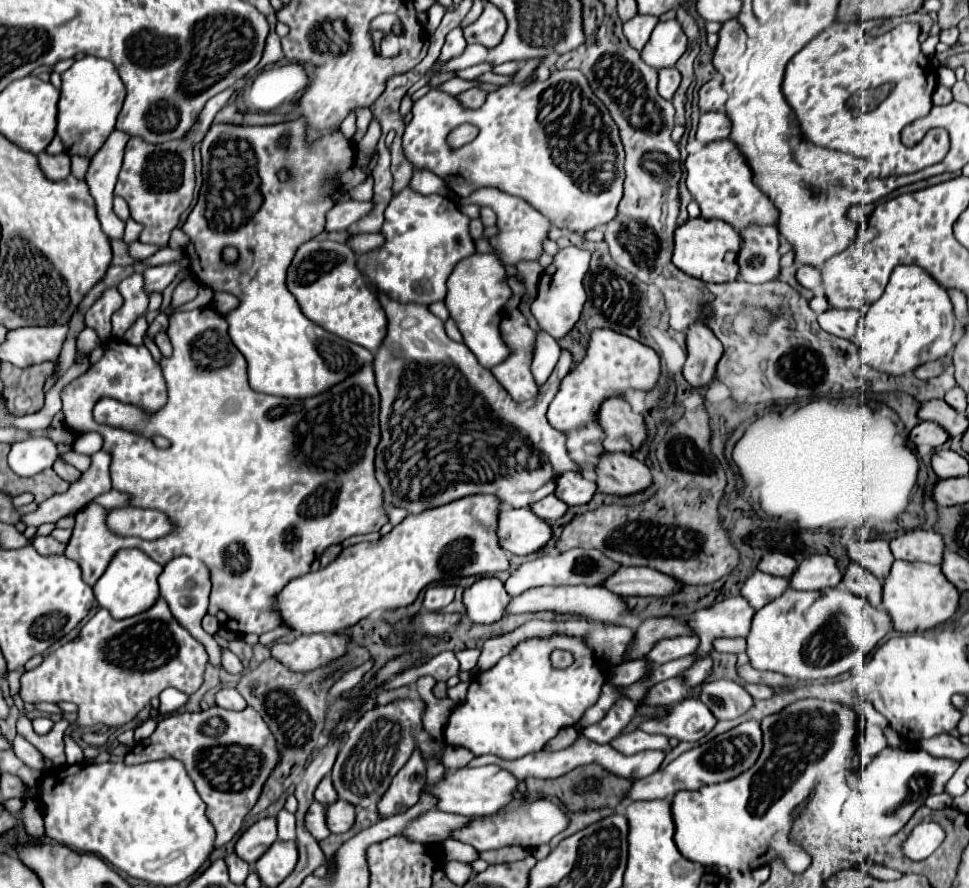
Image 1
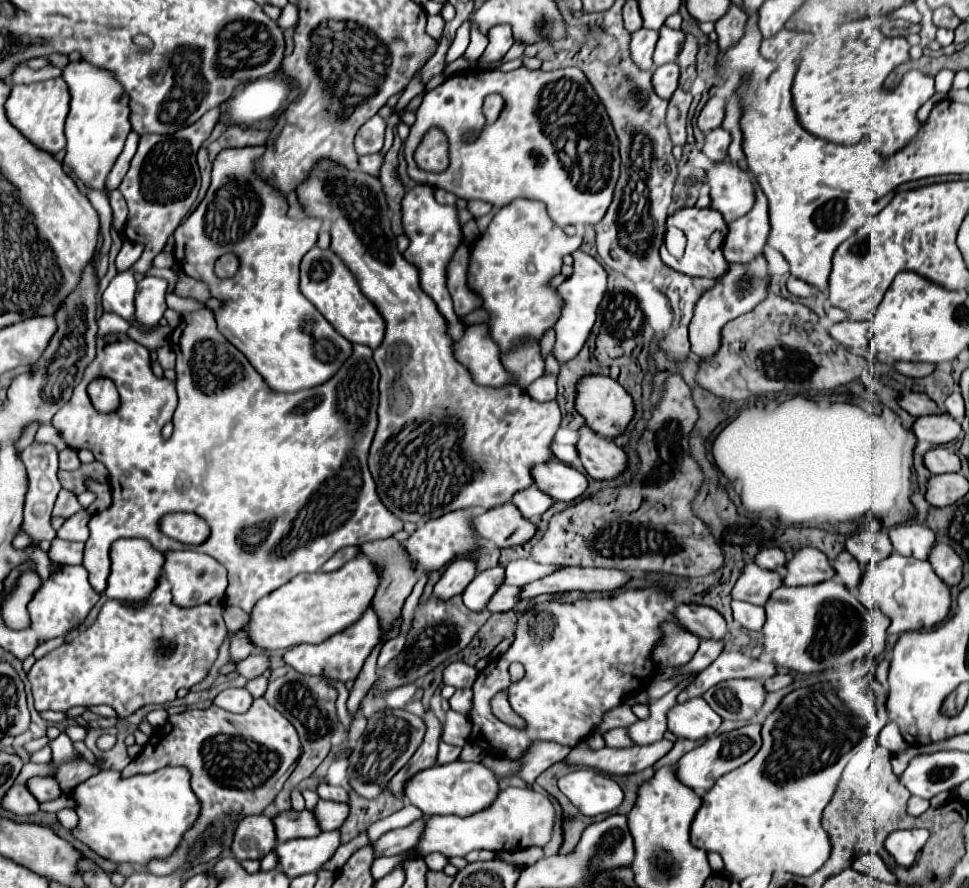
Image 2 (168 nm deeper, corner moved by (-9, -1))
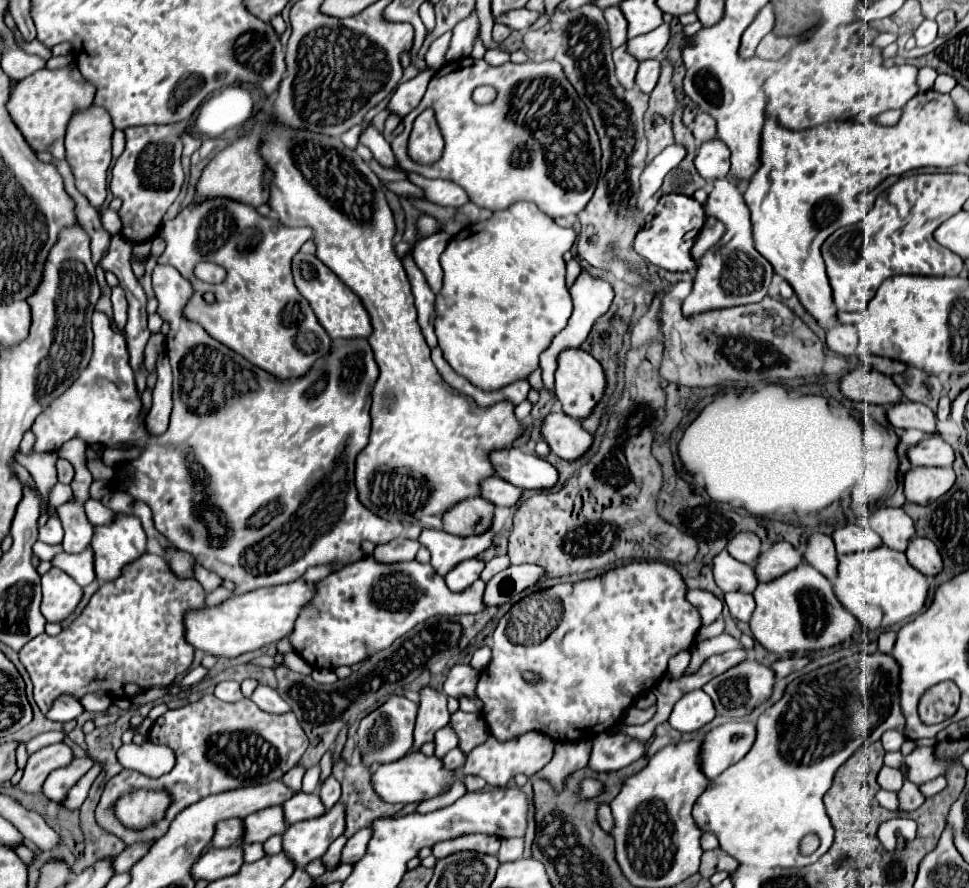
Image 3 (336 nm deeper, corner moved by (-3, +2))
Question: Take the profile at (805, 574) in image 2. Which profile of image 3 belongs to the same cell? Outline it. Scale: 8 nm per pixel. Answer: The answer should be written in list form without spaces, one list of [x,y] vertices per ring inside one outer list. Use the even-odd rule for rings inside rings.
[[[777,542],[769,552],[759,556],[755,572],[761,582],[771,582],[801,564],[805,564],[805,558],[797,548],[793,548],[789,542]]]

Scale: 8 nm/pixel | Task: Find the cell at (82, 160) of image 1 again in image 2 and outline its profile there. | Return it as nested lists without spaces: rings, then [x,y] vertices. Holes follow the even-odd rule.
[[[87,191],[87,197],[89,197],[91,205],[95,207],[95,211],[99,213],[103,237],[109,239],[109,229],[111,229],[111,207],[109,207],[109,197],[107,197],[107,195],[99,195],[99,191]]]

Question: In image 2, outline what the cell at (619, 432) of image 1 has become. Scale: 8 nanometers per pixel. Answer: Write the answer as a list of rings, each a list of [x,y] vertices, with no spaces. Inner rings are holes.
[[[585,375],[579,379],[575,393],[575,409],[595,433],[613,439],[625,431],[633,417],[633,399],[615,379],[607,375]]]

